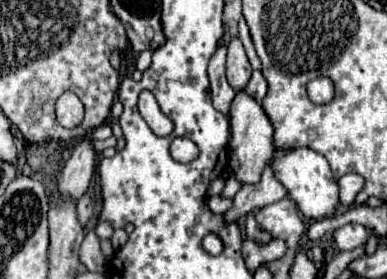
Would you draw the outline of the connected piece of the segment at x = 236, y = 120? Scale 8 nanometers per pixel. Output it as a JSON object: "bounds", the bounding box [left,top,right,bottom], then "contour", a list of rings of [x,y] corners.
{"bounds":[230,91,274,185],"contour":[[[238,91],[234,101],[232,101],[230,133],[232,133],[232,139],[230,139],[230,167],[232,167],[234,177],[238,179],[240,185],[260,181],[264,165],[268,165],[274,157],[274,145],[272,145],[274,127],[272,127],[270,119],[266,117],[266,113],[262,111],[260,103],[256,103],[244,91]]]}

